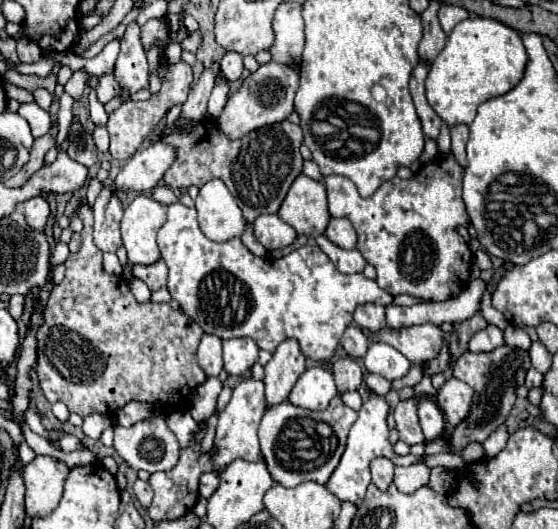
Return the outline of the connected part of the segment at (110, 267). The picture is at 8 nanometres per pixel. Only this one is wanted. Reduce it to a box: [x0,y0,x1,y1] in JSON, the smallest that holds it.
[104,253,122,275]

